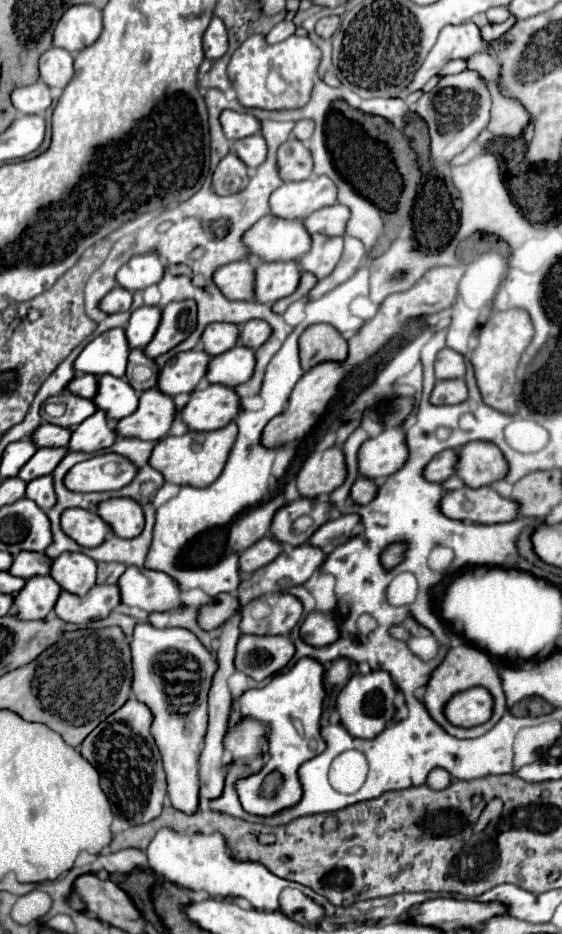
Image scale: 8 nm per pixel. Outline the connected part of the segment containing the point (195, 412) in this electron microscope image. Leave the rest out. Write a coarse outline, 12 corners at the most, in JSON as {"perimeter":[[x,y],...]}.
{"perimeter":[[223,384],[197,388],[181,410],[193,430],[219,430],[241,400]]}

